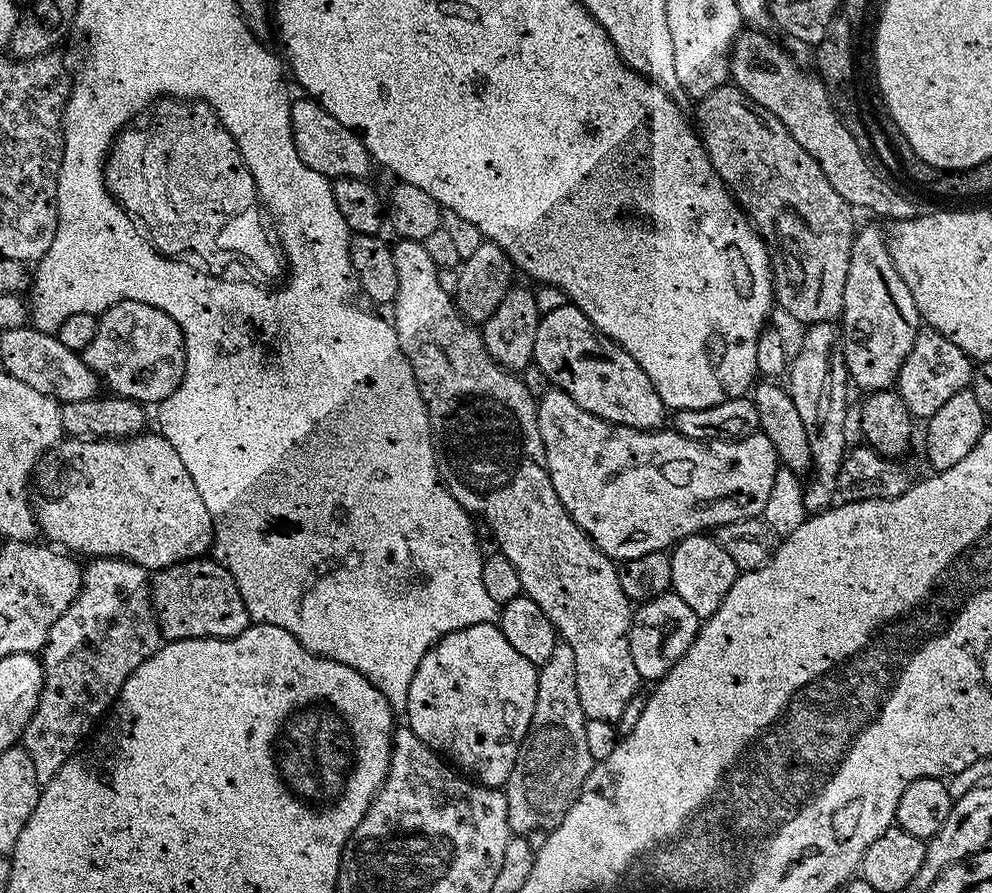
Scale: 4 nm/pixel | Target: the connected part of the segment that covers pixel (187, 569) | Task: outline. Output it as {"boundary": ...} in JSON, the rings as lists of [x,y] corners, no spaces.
{"boundary":[[[212,558],[183,560],[151,577],[152,609],[165,641],[228,640],[249,627],[248,611],[234,578]]]}

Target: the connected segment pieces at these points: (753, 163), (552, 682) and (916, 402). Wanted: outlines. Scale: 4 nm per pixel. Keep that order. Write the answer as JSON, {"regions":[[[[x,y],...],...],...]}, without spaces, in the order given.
{"regions":[[[[731,83],[723,84],[718,90],[710,90],[710,94],[699,97],[697,104],[700,105],[696,108],[694,124],[700,143],[704,145],[718,178],[722,178],[768,245],[772,261],[772,290],[779,311],[781,308],[786,315],[793,316],[800,326],[839,321],[854,235],[853,209],[830,186],[826,174],[822,174],[822,166],[818,166],[818,162],[814,162],[814,158],[794,142],[790,130],[786,130],[770,110],[758,106],[758,102],[750,99],[742,89]]],[[[557,642],[550,653],[550,658],[546,658],[546,662],[539,665],[536,677],[538,678],[538,698],[534,706],[534,718],[518,750],[514,770],[510,770],[510,778],[502,789],[508,807],[508,821],[513,833],[516,834],[533,834],[532,832],[540,831],[543,833],[549,826],[555,825],[580,795],[580,788],[586,782],[594,763],[590,750],[586,746],[588,717],[584,715],[582,702],[578,702],[574,650],[570,650],[568,644]]],[[[925,327],[914,338],[913,349],[902,362],[895,387],[913,417],[927,418],[934,415],[954,394],[958,394],[958,390],[971,385],[973,371],[974,361],[971,356],[954,346],[950,338],[935,332],[933,328]]]]}

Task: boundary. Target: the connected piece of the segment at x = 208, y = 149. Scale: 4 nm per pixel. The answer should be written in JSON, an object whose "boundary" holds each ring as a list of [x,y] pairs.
{"boundary":[[[168,98],[163,102],[157,103],[155,108],[156,113],[149,118],[148,124],[142,125],[141,128],[129,126],[116,137],[116,143],[112,145],[112,150],[109,152],[108,159],[104,165],[104,182],[107,184],[109,192],[115,196],[118,203],[123,206],[129,216],[135,218],[143,225],[155,248],[163,252],[165,256],[180,258],[185,255],[183,252],[204,252],[207,248],[217,248],[220,252],[233,252],[234,255],[241,256],[246,263],[253,264],[264,276],[283,277],[286,272],[284,249],[277,240],[268,236],[262,218],[258,218],[256,204],[260,201],[260,198],[256,194],[254,178],[250,174],[250,170],[234,142],[234,138],[220,125],[220,119],[212,111],[212,107],[196,100]]]}

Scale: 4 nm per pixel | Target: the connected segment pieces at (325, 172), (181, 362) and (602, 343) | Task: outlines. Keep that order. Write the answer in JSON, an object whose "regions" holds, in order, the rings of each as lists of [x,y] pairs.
{"regions":[[[[303,99],[291,101],[290,122],[298,158],[302,158],[302,162],[306,162],[310,170],[318,170],[318,174],[329,178],[345,176],[362,180],[371,177],[374,161],[360,137],[346,126],[342,126],[342,122],[338,122],[338,118],[334,118],[334,114],[327,112],[317,100]]],[[[123,300],[107,308],[105,312],[99,313],[98,330],[92,341],[84,347],[82,355],[86,366],[94,370],[94,374],[100,377],[107,387],[109,384],[112,387],[109,389],[115,395],[125,396],[127,400],[136,400],[145,406],[156,406],[160,401],[170,398],[170,394],[178,390],[186,366],[184,335],[178,322],[174,322],[170,314],[146,302],[134,302],[133,300]]],[[[572,303],[558,310],[543,313],[534,338],[534,363],[548,376],[555,387],[561,388],[582,410],[590,410],[606,422],[637,428],[643,432],[660,430],[666,424],[666,409],[654,382],[646,378],[646,370],[599,330]]]]}

